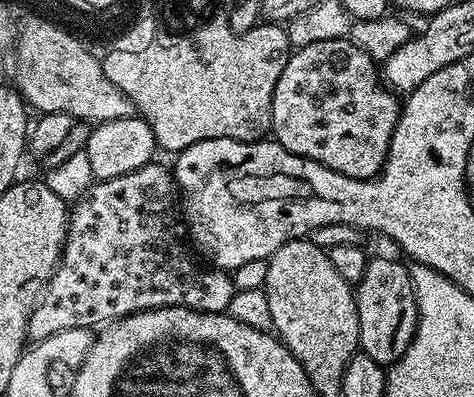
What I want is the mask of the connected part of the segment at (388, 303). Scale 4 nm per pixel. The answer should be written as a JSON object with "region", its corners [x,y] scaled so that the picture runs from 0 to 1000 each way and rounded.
{"region":[[[789,645],[766,703],[749,723],[759,887],[783,894],[783,904],[808,924],[833,917],[854,892],[880,831],[880,756],[863,690],[865,670],[846,657]]]}

